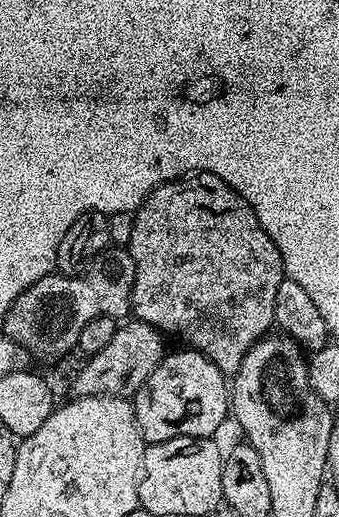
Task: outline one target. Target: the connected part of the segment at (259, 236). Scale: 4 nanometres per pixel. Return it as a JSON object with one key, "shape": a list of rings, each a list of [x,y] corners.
{"shape":[[[194,172],[188,176],[182,176],[175,182],[165,182],[148,194],[145,201],[135,211],[134,228],[131,240],[127,247],[131,260],[135,264],[135,284],[133,285],[133,300],[131,314],[138,322],[151,324],[162,335],[174,334],[178,343],[184,344],[190,350],[198,350],[215,368],[219,368],[227,376],[236,374],[239,364],[243,364],[243,356],[260,338],[264,338],[275,326],[275,292],[279,292],[279,284],[285,279],[285,265],[281,259],[279,248],[267,236],[267,232],[259,224],[255,212],[236,192],[227,185],[219,176],[204,172]]]}

